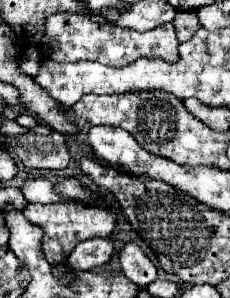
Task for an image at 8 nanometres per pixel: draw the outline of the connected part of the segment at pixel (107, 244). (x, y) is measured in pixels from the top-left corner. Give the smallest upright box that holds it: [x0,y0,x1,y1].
[68,239,114,271]

